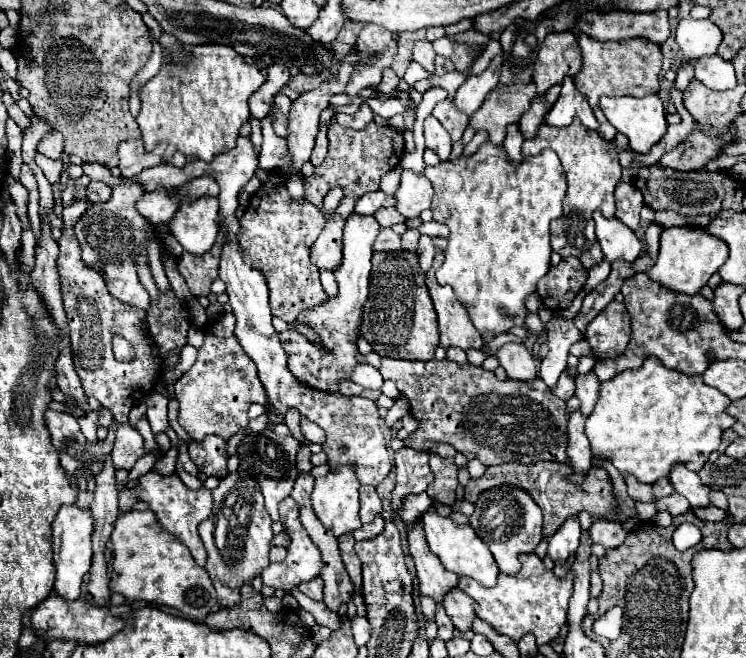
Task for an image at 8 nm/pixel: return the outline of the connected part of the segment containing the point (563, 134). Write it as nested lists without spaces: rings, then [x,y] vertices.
[[[573,121],[573,125],[567,127],[551,127],[547,123],[541,123],[541,129],[537,131],[537,137],[533,141],[523,143],[523,155],[537,155],[545,147],[551,147],[555,153],[559,153],[559,159],[563,163],[563,169],[567,173],[567,191],[563,205],[563,215],[551,223],[551,247],[561,257],[581,257],[587,249],[593,247],[595,239],[595,227],[593,227],[593,211],[601,209],[607,213],[607,217],[615,215],[615,185],[621,181],[621,165],[617,159],[617,149],[611,141],[605,141],[599,137],[597,131],[585,129],[581,121]]]

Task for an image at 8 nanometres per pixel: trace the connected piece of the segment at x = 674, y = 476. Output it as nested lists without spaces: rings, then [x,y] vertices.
[[[681,463],[673,465],[673,469],[669,473],[669,483],[673,485],[673,489],[679,495],[683,495],[691,503],[691,507],[709,505],[709,489],[705,489],[699,475],[695,471],[689,471],[685,465],[681,465]]]

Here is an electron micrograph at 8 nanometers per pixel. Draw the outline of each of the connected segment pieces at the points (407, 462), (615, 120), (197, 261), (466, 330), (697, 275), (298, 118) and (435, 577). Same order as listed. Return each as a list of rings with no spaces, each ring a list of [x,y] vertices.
[[[401,447],[395,453],[395,473],[397,485],[393,489],[393,509],[401,509],[403,497],[411,493],[423,493],[429,483],[433,483],[433,473],[429,469],[429,455],[415,451],[411,447]]]
[[[647,95],[647,97],[601,97],[601,111],[609,119],[609,123],[619,131],[629,137],[629,147],[637,153],[647,153],[667,131],[667,121],[665,121],[665,109],[663,103],[657,95]]]
[[[219,229],[219,239],[215,241],[213,249],[209,253],[203,253],[200,257],[193,257],[193,253],[183,251],[179,259],[179,273],[185,277],[191,293],[195,297],[207,295],[211,289],[211,283],[219,277],[219,253],[221,245],[225,243],[226,231]]]
[[[437,251],[433,259],[433,267],[427,271],[427,287],[431,291],[431,299],[435,303],[435,311],[439,315],[439,333],[441,333],[441,347],[461,347],[461,349],[483,349],[485,343],[473,323],[469,321],[469,313],[465,313],[463,305],[457,305],[453,291],[449,285],[439,285],[435,279],[435,271],[443,263],[443,253]]]
[[[701,227],[663,229],[659,259],[651,267],[649,277],[667,289],[695,295],[699,293],[701,287],[707,285],[709,277],[717,273],[717,269],[727,261],[727,255],[729,255],[729,247],[725,245],[725,241],[721,241],[719,237],[711,237],[711,233],[707,233]]]
[[[353,47],[353,49],[345,55],[345,59],[341,61],[337,75],[333,75],[331,79],[327,79],[325,83],[321,83],[317,89],[311,89],[311,91],[307,91],[307,93],[301,93],[299,99],[293,101],[291,111],[289,111],[289,115],[287,115],[287,137],[285,137],[287,143],[289,143],[289,151],[291,151],[291,155],[293,155],[293,167],[281,169],[287,177],[297,175],[297,173],[301,171],[301,165],[311,159],[311,151],[313,151],[315,135],[317,135],[317,127],[319,127],[319,113],[329,105],[329,99],[331,99],[333,95],[345,91],[345,85],[349,83],[349,73],[353,73],[355,67],[357,67],[357,49]]]
[[[421,517],[417,519],[417,523],[413,527],[407,527],[407,541],[409,541],[409,555],[413,557],[413,563],[415,563],[415,569],[417,569],[421,593],[433,597],[435,603],[441,603],[443,595],[453,585],[457,585],[459,575],[449,573],[441,565],[441,561],[431,553],[427,541],[425,541]]]

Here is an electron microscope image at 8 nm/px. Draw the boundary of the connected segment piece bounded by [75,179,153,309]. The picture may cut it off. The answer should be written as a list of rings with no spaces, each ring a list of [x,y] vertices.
[[[125,179],[123,185],[113,187],[113,195],[107,203],[97,203],[87,209],[87,213],[75,225],[75,235],[81,243],[85,265],[101,271],[101,275],[107,281],[109,293],[133,307],[149,309],[149,293],[143,289],[133,261],[139,255],[141,245],[147,245],[145,231],[153,229],[135,209],[135,201],[143,193],[145,191],[141,189],[141,185]]]

